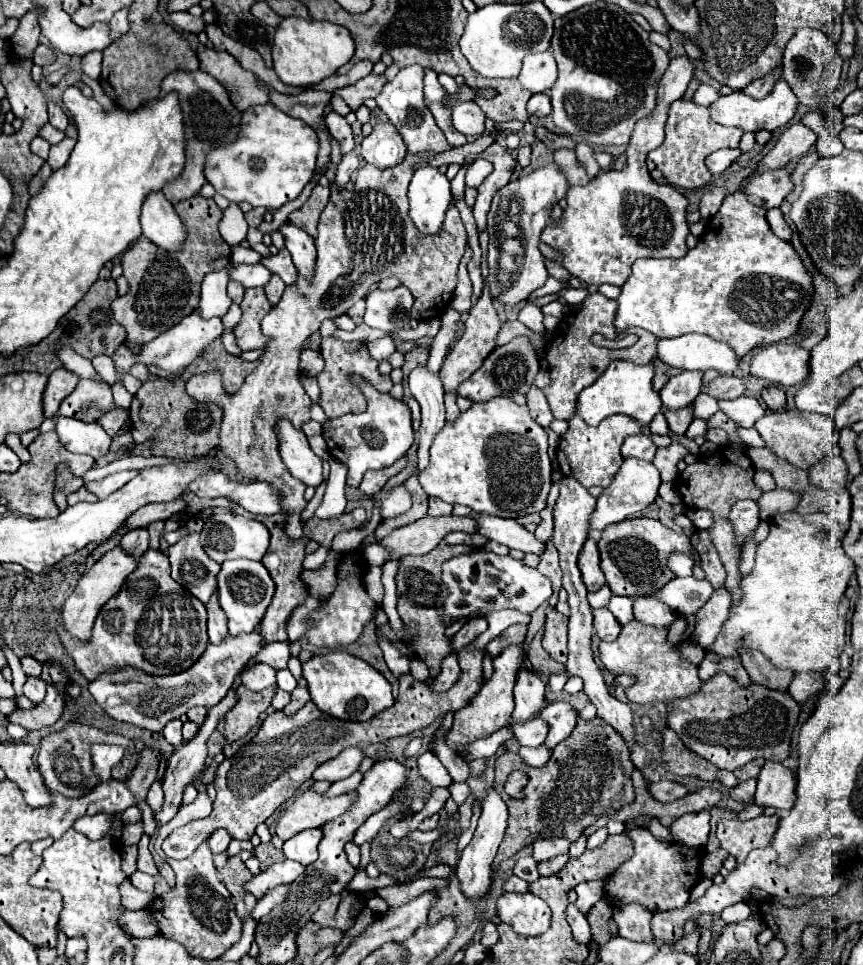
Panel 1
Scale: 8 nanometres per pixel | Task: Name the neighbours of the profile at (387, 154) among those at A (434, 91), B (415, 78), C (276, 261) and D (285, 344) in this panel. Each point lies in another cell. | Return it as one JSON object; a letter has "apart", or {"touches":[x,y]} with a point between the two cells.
{"A":"apart","B":{"touches":[399,133]},"C":"apart","D":{"touches":[384,168]}}

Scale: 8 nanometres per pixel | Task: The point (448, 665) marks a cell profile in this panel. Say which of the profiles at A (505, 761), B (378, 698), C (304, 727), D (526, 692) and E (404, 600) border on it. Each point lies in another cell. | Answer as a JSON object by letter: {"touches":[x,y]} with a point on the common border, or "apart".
{"A":"apart","B":"apart","C":{"touches":[454,683]},"D":"apart","E":{"touches":[441,664]}}

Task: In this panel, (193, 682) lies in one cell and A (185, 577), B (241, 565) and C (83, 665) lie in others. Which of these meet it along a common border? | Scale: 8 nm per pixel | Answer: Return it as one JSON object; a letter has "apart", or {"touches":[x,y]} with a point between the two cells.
{"A":"apart","B":{"touches":[243,632]},"C":{"touches":[151,673]}}

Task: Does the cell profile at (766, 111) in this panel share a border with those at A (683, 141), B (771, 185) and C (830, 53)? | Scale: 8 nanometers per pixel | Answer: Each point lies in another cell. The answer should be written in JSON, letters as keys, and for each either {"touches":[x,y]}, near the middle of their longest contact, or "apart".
{"A":{"touches":[723,124]},"B":"apart","C":{"touches":[791,89]}}

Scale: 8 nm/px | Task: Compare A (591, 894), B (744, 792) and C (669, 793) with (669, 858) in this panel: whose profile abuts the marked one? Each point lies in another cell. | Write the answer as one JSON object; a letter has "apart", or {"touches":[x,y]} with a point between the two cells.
{"A":{"touches":[605,887]},"B":"apart","C":"apart"}

